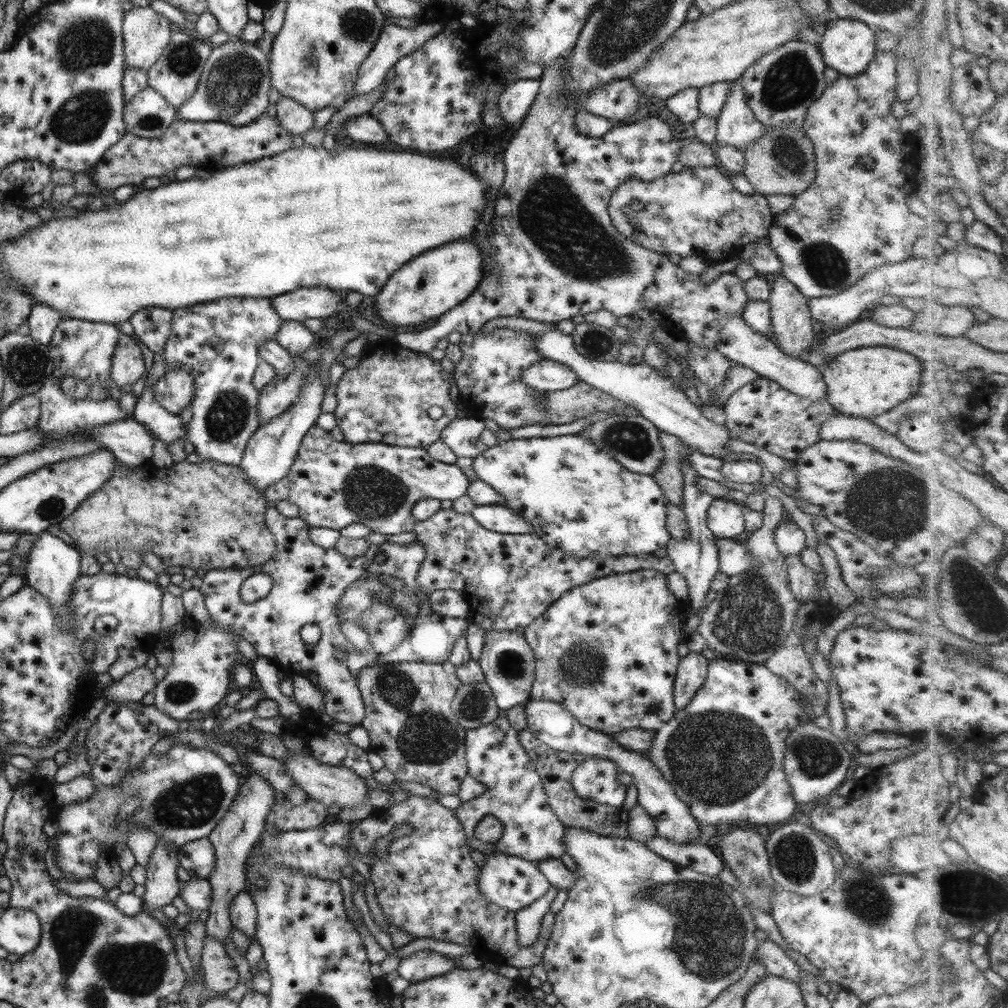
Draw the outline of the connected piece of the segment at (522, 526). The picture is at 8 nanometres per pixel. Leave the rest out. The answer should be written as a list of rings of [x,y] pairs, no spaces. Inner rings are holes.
[[[498,504],[473,505],[468,512],[481,528],[498,534],[533,534],[518,514]]]

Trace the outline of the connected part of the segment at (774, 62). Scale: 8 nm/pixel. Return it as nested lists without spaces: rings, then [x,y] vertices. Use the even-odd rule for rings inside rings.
[[[800,41],[783,44],[745,68],[739,79],[745,104],[764,128],[802,128],[807,108],[828,86],[823,79],[825,68],[817,47]]]

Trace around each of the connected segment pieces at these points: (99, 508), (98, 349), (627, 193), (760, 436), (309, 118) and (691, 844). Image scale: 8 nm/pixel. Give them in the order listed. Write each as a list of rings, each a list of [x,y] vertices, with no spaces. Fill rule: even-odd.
[[[116,460],[116,467],[113,469],[113,474],[110,476],[110,479],[104,482],[99,490],[90,494],[85,500],[82,500],[69,516],[61,520],[61,522],[57,524],[59,530],[73,539],[79,552],[92,557],[97,553],[105,553],[107,555],[109,550],[115,550],[117,552],[121,550],[133,550],[133,552],[137,553],[151,552],[164,563],[165,567],[188,567],[192,570],[200,569],[205,573],[211,570],[249,568],[251,566],[264,564],[267,560],[270,560],[275,552],[275,541],[273,541],[273,535],[267,531],[267,526],[265,526],[265,497],[262,495],[261,491],[255,490],[250,484],[246,483],[243,472],[241,472],[238,466],[217,464],[216,462],[210,462],[210,460],[203,460],[201,463],[188,463],[186,460],[183,460],[177,464],[167,466],[165,482],[163,482],[161,478],[157,478],[159,472],[153,470],[153,467],[155,466],[151,464],[151,472],[149,472],[149,464],[147,464],[147,470],[145,470],[145,464],[126,468],[126,466],[123,466]]]
[[[74,319],[60,320],[50,341],[46,344],[53,374],[58,378],[82,380],[88,388],[86,398],[103,400],[109,397],[107,380],[110,378],[111,359],[119,337],[120,332],[112,324]]]
[[[717,165],[683,168],[677,173],[661,176],[651,182],[629,179],[613,190],[607,212],[617,232],[621,232],[621,236],[635,244],[640,244],[653,252],[665,254],[672,252],[680,258],[699,256],[707,265],[739,257],[743,246],[767,237],[773,217],[763,195],[758,193],[741,195],[733,189],[727,176]]]
[[[761,376],[732,392],[721,407],[726,414],[724,425],[731,438],[792,462],[804,448],[820,440],[820,424],[833,412],[833,407],[824,398],[809,400],[791,394],[776,382]]]
[[[280,97],[275,104],[275,117],[281,128],[292,136],[303,136],[313,127],[313,113],[290,98]]]
[[[655,834],[646,840],[646,847],[678,867],[690,868],[707,876],[717,876],[722,869],[722,860],[713,853],[705,842],[685,841],[676,843]]]

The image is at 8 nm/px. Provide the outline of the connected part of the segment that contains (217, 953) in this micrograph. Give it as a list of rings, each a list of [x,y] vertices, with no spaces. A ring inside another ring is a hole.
[[[206,932],[203,937],[200,966],[204,986],[215,994],[227,992],[239,982],[239,974],[227,957],[223,944],[209,938]]]

